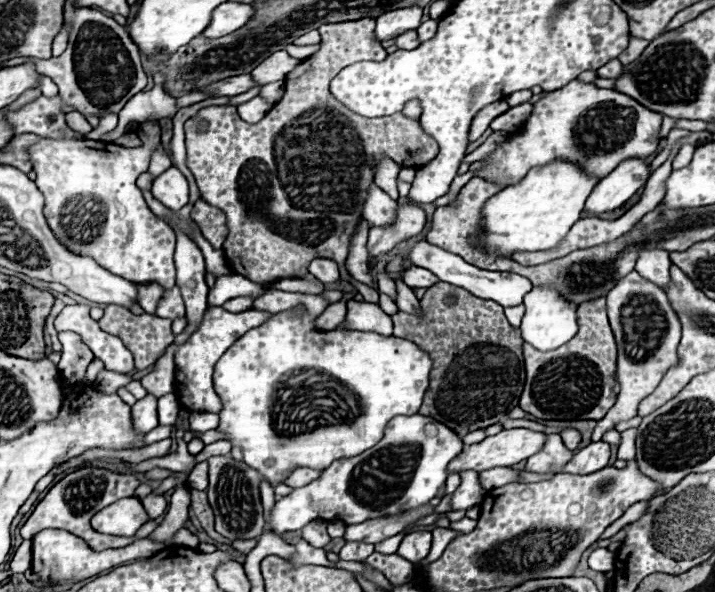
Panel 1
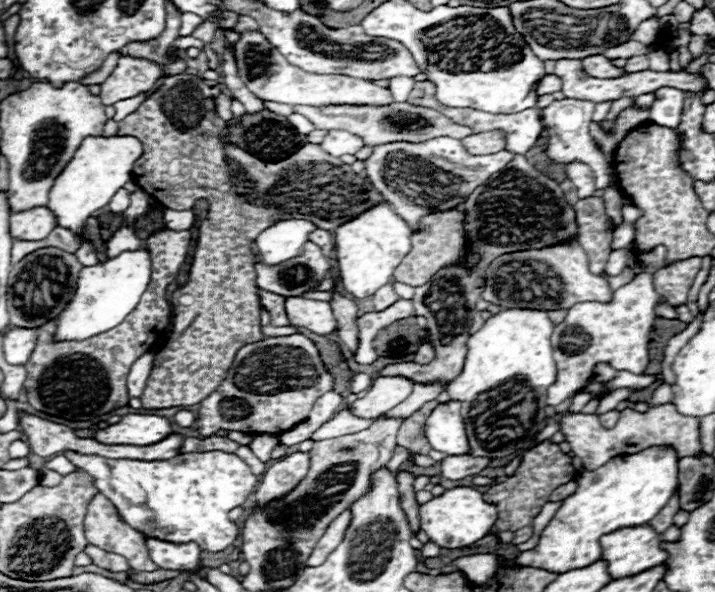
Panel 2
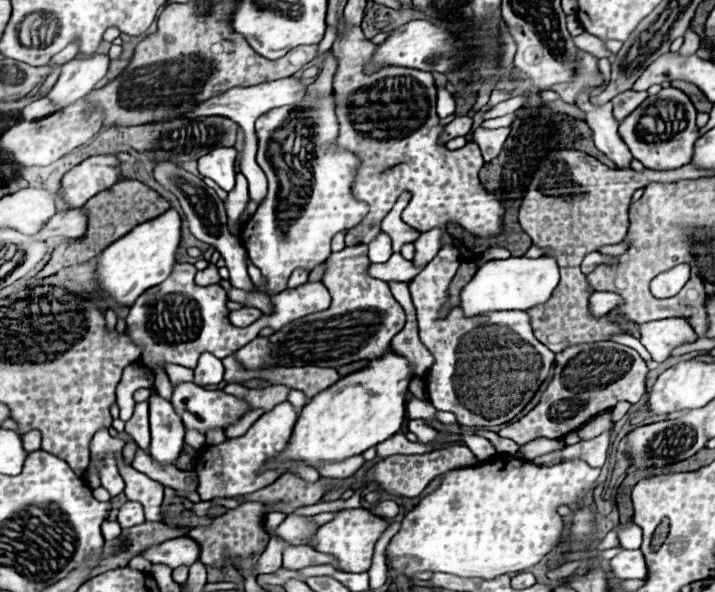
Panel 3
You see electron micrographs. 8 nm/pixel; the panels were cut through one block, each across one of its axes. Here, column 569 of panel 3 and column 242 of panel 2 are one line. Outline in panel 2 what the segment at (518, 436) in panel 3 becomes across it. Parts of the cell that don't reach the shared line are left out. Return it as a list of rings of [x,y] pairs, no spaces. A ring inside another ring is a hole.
[[[302,334],[264,338],[238,350],[224,382],[202,402],[196,426],[202,436],[210,436],[218,430],[282,434],[304,422],[316,398],[330,390],[334,390],[334,378],[326,370],[312,340]]]

